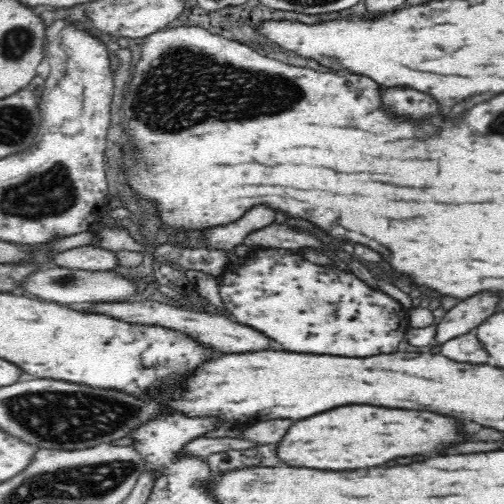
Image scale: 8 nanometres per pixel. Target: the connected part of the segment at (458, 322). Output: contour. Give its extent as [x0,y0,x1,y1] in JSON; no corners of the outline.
[436,292,502,346]

